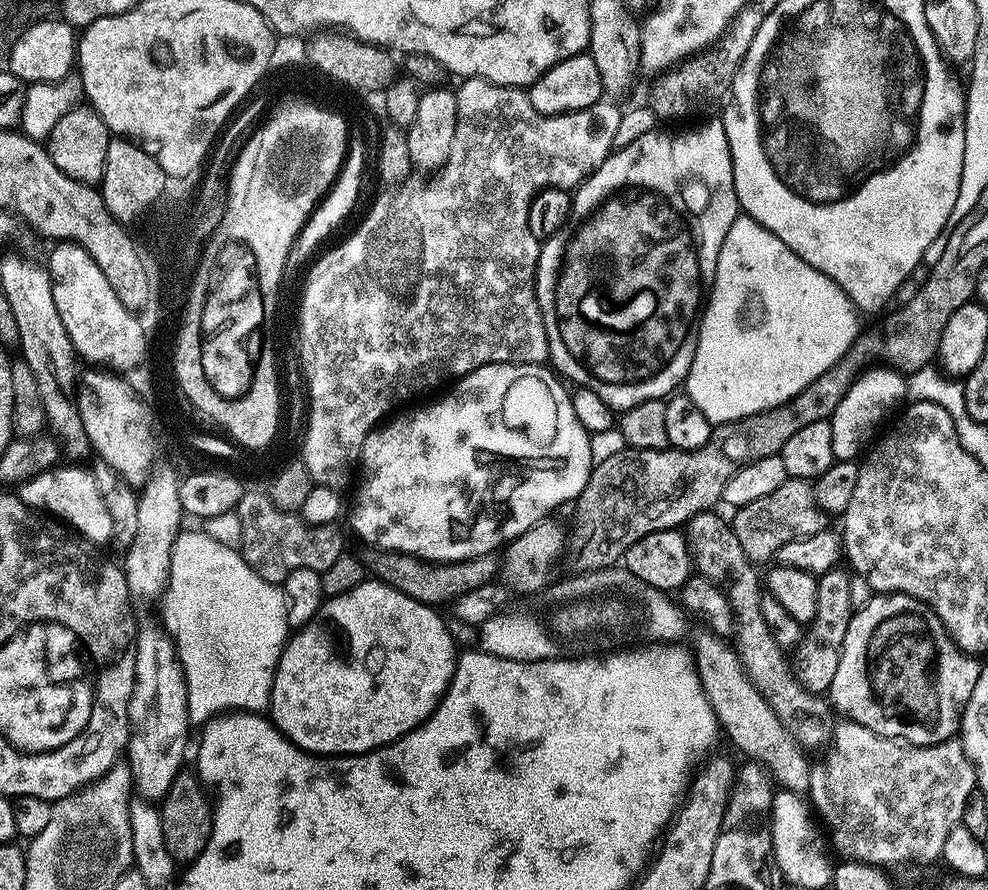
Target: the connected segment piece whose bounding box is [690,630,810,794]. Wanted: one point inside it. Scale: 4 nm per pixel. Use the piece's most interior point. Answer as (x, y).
(741, 712)

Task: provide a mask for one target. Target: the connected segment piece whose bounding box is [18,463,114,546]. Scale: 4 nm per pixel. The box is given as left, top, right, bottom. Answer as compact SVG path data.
M65 463L25 480L19 485L18 495L23 504L33 510L49 514L53 512L57 521L63 522L69 529L75 530L85 540L97 546L104 546L113 539L114 531L110 520L110 510L106 510L106 502L98 490L98 482L94 474L87 468L75 468Z

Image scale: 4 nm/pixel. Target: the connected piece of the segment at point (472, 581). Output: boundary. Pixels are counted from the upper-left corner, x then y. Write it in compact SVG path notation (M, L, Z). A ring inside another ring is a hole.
M499 551L478 554L469 560L456 560L441 566L429 566L415 556L403 556L400 552L379 553L380 561L376 564L375 575L391 588L414 598L420 604L441 606L449 600L455 602L468 592L493 583L502 572L502 556Z

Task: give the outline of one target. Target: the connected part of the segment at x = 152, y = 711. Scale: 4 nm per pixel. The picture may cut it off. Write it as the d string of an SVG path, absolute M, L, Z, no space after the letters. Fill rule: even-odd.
M163 631L139 633L136 642L136 686L132 691L132 702L128 711L130 731L126 760L132 769L135 783L145 797L156 802L170 790L174 778L185 767L184 751L188 748L188 703L186 702L186 680L176 657L176 647Z

